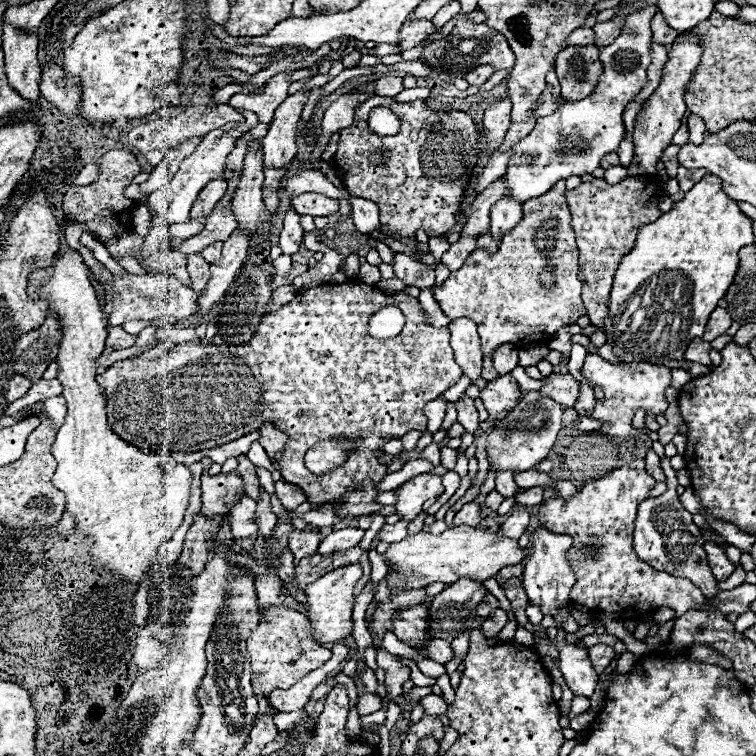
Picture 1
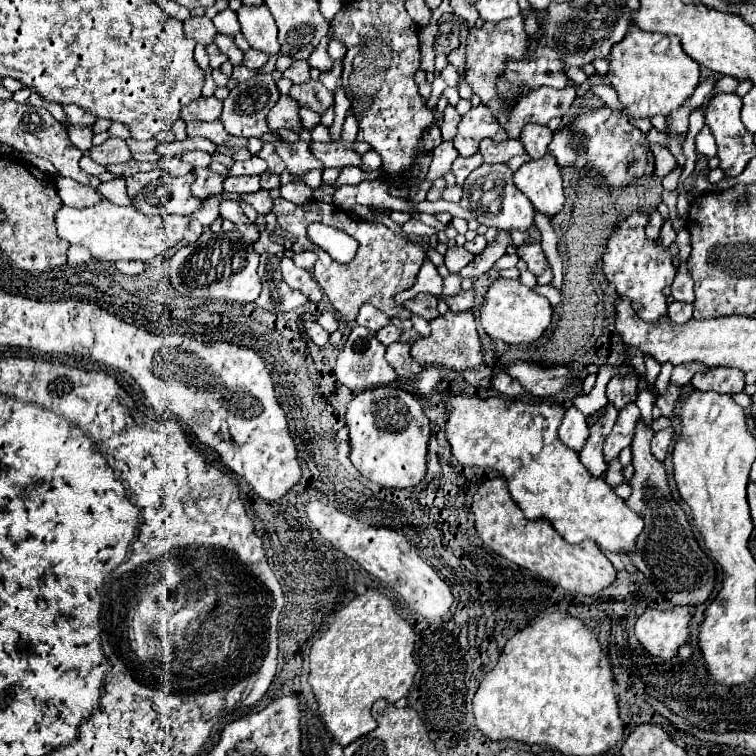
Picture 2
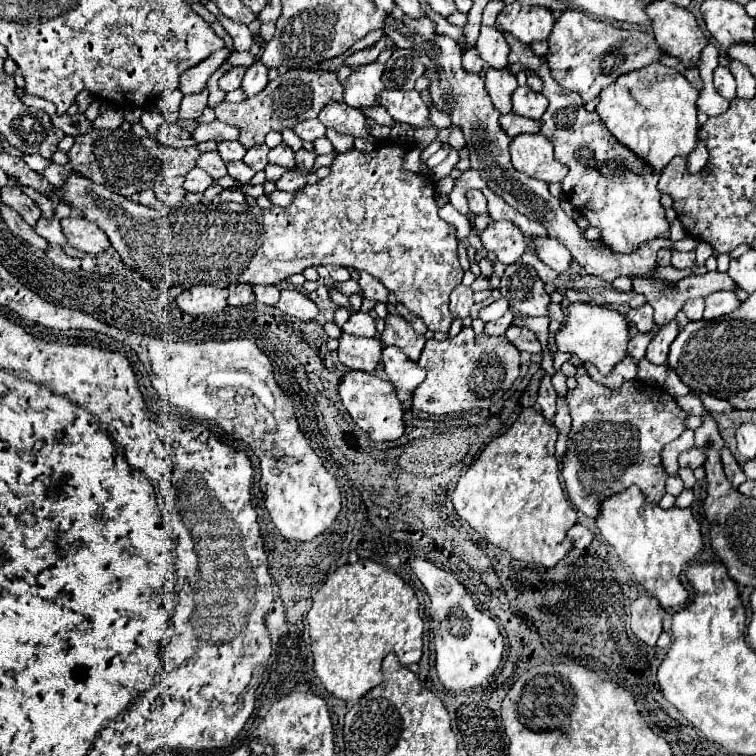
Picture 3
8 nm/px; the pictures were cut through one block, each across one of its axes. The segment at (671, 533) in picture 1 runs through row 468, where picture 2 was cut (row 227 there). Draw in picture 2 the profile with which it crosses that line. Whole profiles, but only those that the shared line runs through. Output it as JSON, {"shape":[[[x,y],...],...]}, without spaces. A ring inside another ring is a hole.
{"shape":[[[668,218],[666,220],[666,224],[662,226],[662,234],[660,234],[660,238],[658,238],[658,242],[660,244],[664,244],[666,248],[674,242],[674,238],[676,238],[676,232],[674,232],[674,226],[672,226],[672,220]]]}

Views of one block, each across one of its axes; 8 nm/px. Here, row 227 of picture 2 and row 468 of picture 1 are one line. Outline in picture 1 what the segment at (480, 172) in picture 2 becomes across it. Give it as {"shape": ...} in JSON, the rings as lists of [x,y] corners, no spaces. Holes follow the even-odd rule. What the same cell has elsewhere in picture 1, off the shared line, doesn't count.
{"shape":[[[538,390],[528,392],[512,412],[488,434],[486,454],[494,472],[526,472],[542,462],[556,442],[562,428],[562,408],[554,400],[540,396]]]}

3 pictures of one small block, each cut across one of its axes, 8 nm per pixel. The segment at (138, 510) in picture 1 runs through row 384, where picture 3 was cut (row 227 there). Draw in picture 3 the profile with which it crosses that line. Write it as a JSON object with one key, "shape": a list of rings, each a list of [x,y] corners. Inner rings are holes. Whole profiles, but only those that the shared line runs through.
{"shape":[[[64,218],[62,230],[70,246],[86,254],[98,256],[110,246],[108,236],[94,222],[88,222],[86,218]]]}

